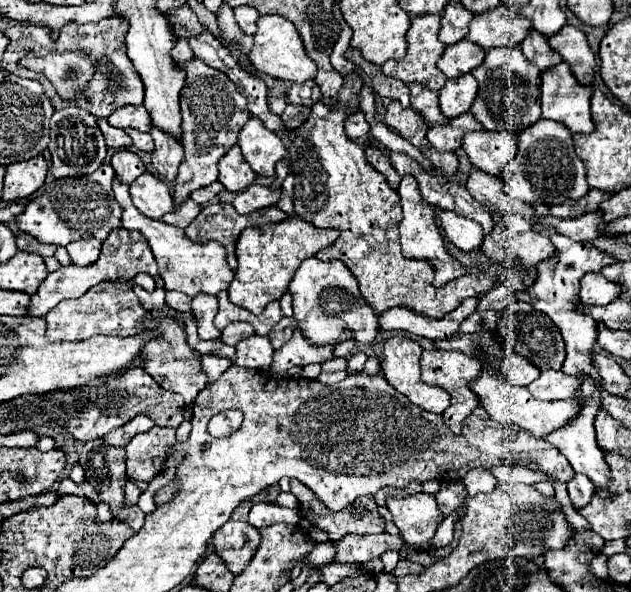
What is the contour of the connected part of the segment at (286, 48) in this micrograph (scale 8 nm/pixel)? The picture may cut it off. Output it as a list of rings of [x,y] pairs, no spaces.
[[[261,16],[257,20],[257,32],[253,38],[255,38],[255,46],[251,50],[251,62],[255,64],[257,72],[267,74],[271,78],[287,80],[287,82],[297,82],[297,84],[303,84],[315,78],[317,64],[307,56],[295,24],[291,24],[283,16]]]

